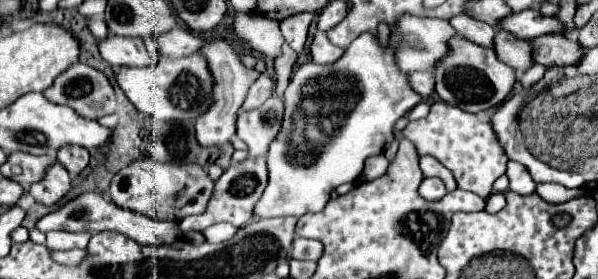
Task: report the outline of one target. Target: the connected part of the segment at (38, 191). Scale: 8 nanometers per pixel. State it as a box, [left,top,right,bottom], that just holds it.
[29,162,71,206]

